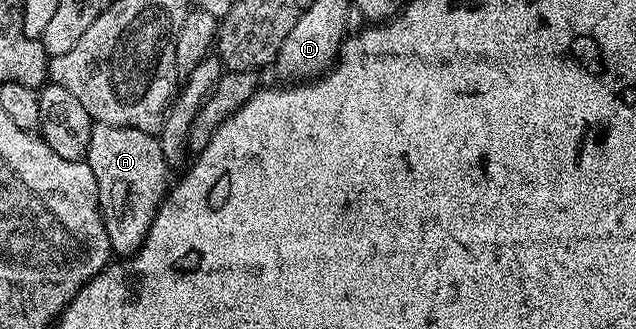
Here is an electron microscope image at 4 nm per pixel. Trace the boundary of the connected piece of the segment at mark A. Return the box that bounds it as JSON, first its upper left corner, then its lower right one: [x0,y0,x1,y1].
[84,123,168,257]

